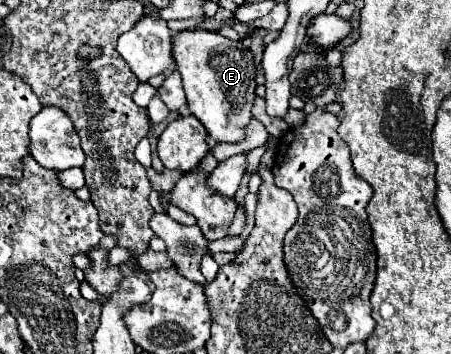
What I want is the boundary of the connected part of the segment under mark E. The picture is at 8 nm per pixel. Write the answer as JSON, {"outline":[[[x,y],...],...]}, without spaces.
{"outline":[[[185,30],[173,38],[173,58],[183,78],[187,106],[193,116],[201,120],[209,136],[217,142],[243,142],[245,128],[251,122],[251,108],[255,100],[255,62],[253,52],[241,40],[229,40],[219,32]]]}

